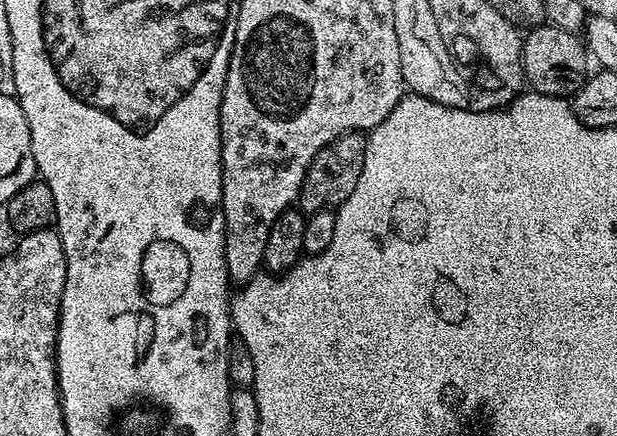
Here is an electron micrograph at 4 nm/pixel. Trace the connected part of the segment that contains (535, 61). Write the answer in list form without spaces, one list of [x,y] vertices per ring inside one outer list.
[[[547,22],[531,29],[527,35],[523,37],[520,49],[527,87],[531,91],[541,92],[546,98],[575,96],[590,75],[590,57],[583,39],[577,33],[568,32]]]

